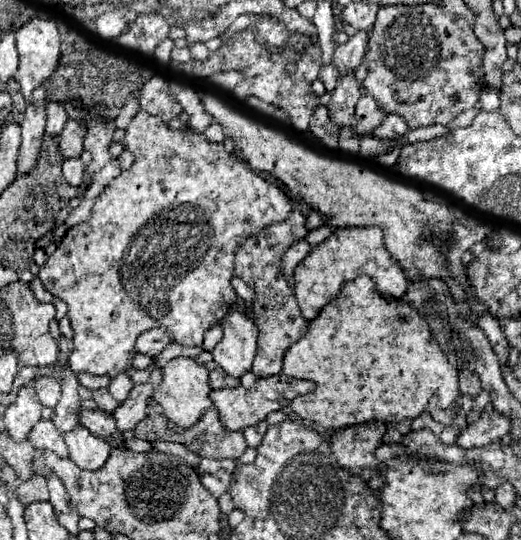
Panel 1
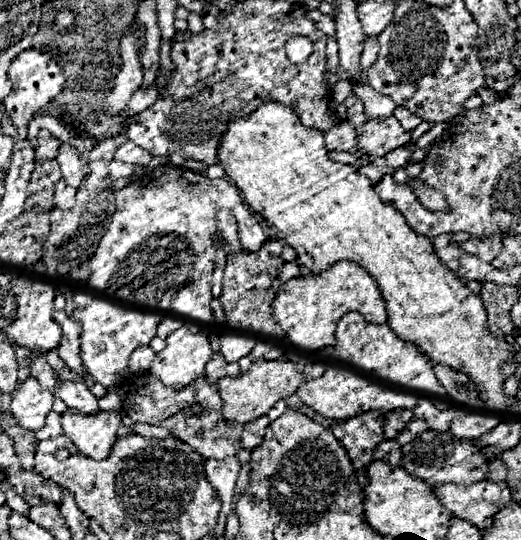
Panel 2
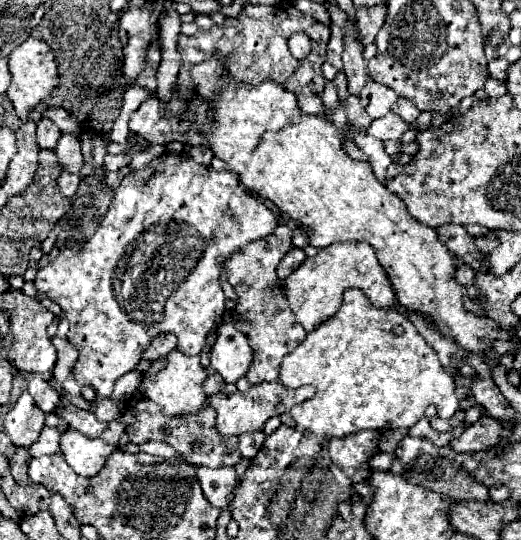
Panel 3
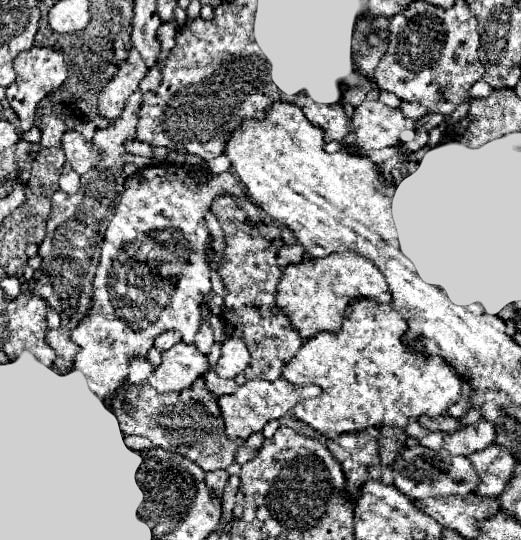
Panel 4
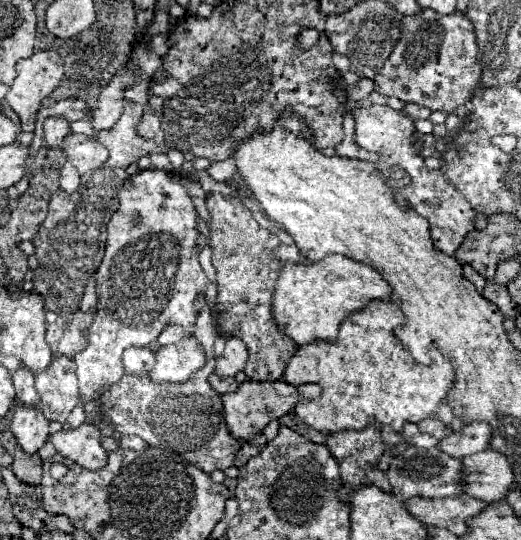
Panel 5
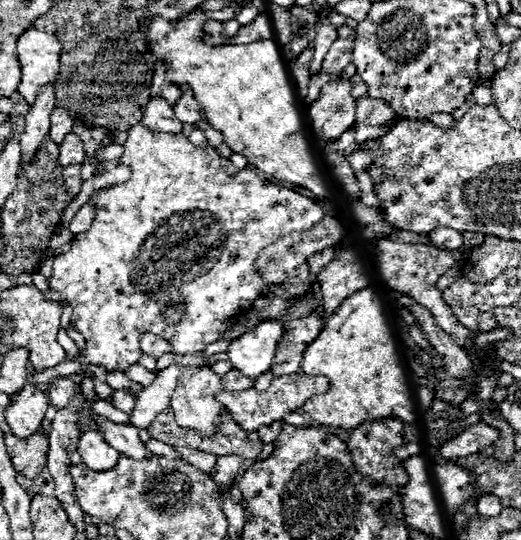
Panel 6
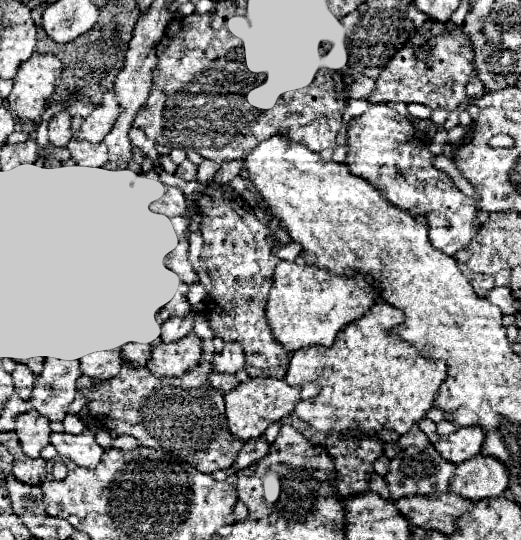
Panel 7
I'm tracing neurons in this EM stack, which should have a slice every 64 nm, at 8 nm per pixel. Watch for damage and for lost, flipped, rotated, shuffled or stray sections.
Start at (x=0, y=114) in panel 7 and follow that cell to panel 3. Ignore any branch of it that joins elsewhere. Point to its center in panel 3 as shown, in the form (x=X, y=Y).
(x=3, y=142)

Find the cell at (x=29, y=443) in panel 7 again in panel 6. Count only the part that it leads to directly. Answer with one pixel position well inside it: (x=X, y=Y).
(x=24, y=417)

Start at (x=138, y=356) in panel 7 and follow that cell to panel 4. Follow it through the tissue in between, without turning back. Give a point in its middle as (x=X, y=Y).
(x=140, y=369)

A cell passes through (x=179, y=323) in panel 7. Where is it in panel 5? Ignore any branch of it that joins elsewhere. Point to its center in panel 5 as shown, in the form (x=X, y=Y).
(x=173, y=334)

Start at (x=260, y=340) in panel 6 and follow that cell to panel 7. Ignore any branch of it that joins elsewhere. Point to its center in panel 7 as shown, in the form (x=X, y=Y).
(x=231, y=360)

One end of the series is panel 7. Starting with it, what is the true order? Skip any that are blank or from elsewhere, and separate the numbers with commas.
7, 5, 4, 2, 3, 1, 6

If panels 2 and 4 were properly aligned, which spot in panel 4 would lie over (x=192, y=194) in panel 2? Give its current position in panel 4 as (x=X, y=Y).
(x=194, y=186)

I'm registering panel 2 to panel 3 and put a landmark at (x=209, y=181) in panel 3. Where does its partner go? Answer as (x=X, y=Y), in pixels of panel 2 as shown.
(x=207, y=190)

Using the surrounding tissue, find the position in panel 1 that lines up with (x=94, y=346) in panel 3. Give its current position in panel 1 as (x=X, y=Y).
(x=97, y=340)

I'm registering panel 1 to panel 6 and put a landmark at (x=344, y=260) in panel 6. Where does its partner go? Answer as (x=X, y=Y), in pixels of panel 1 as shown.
(x=317, y=260)

